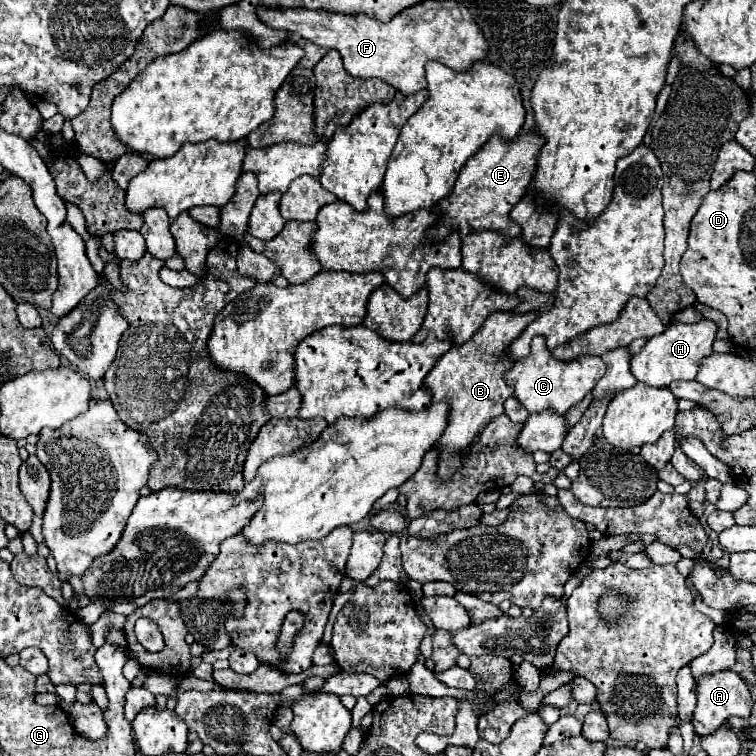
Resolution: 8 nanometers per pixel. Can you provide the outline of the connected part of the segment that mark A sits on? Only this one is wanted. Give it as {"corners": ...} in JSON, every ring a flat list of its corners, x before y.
{"corners":[[720,671,714,675,706,675,698,681,698,703,692,715,692,723,698,735,714,733,728,717,736,715,736,717,748,719,750,713,752,713,752,697,746,683,736,671]]}

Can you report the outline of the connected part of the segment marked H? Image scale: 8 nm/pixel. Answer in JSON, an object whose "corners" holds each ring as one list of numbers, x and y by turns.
{"corners":[[702,319,692,325,674,321,662,335,648,339,642,351,630,359,630,371,638,381,652,387,668,387,672,381,678,381,678,379,690,381,696,377,700,361,714,353,712,343,716,339,716,331,718,327,708,319]]}

